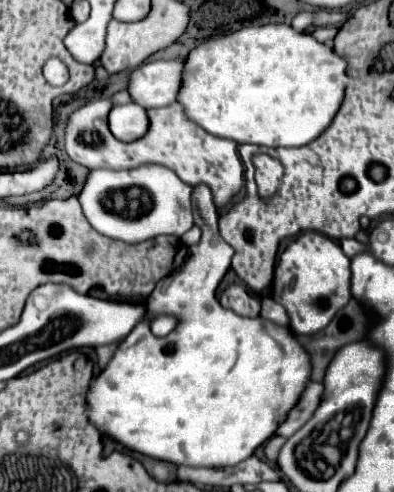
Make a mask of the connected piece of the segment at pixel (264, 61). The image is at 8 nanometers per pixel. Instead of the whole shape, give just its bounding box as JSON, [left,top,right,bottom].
[179,24,349,146]

